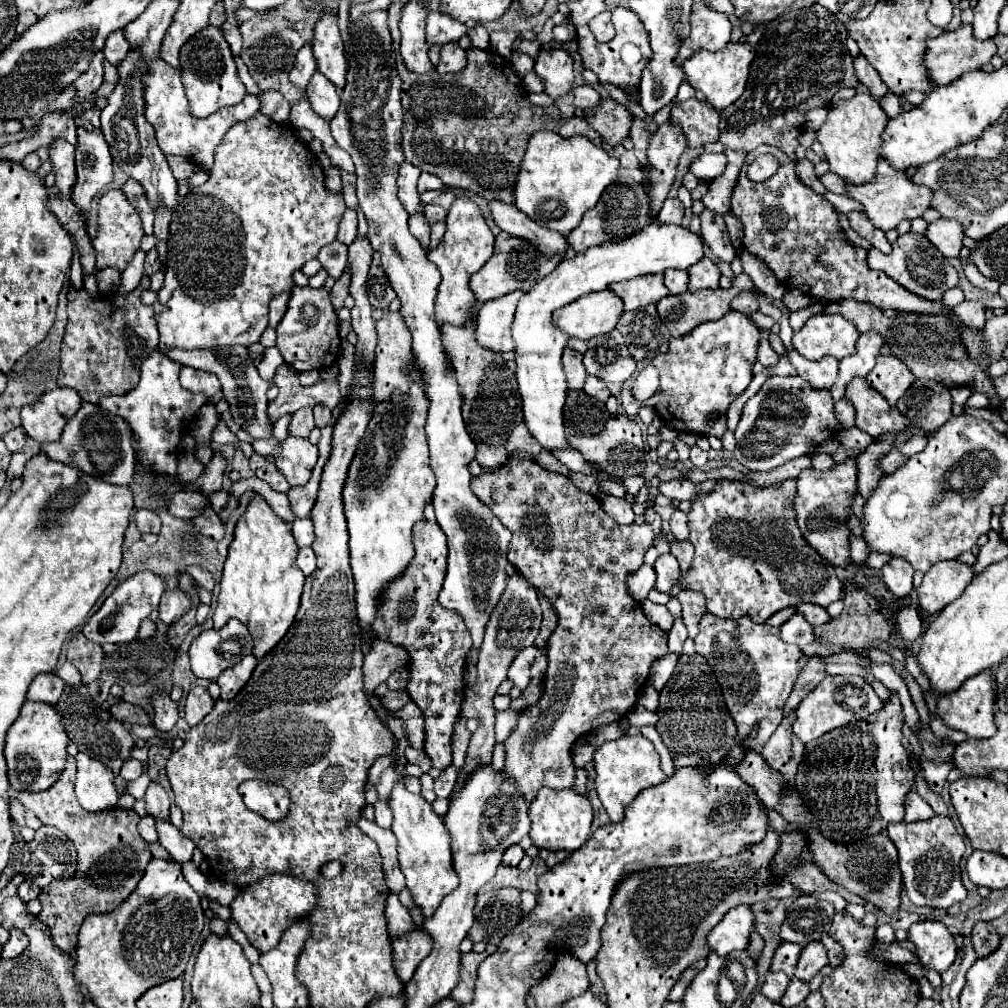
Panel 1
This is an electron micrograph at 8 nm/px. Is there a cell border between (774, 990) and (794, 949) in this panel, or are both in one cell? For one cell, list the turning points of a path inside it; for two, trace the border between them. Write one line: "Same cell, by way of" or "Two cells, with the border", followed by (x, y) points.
Two cells, with the border (769, 970), (773, 972), (784, 972), (791, 980)

